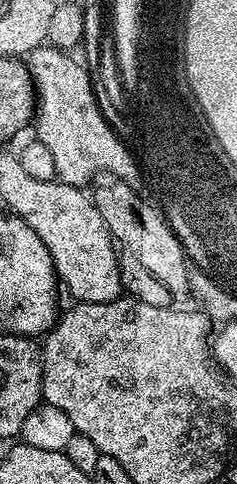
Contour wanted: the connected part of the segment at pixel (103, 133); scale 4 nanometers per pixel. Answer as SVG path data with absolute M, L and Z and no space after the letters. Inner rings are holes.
M44 45L26 56L27 70L37 96L37 114L33 120L38 142L53 153L58 182L86 188L95 171L112 171L112 176L127 181L137 171L137 160L123 139L103 116L95 91L91 88L88 68L77 65L68 52Z

